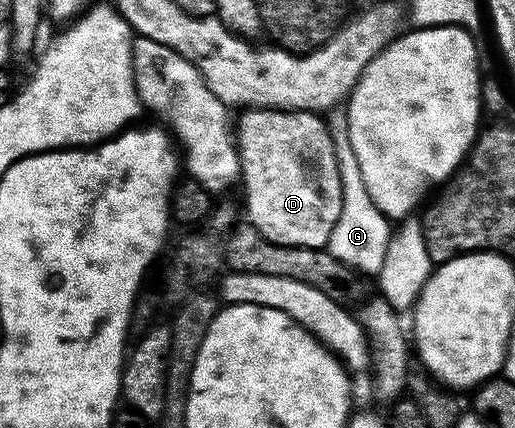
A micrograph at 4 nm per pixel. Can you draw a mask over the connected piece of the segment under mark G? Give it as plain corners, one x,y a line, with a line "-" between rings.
340,110
329,111
326,123
338,162
338,178
342,182
342,214
338,214
334,230
330,230
326,250
335,260
357,273
377,274
382,270
387,244
393,236
393,229
388,228
389,217
378,210
378,206
374,206
374,198
370,198
370,190
366,190
366,178
362,178
362,166
358,166
358,154
354,154
354,146
350,142
347,115

